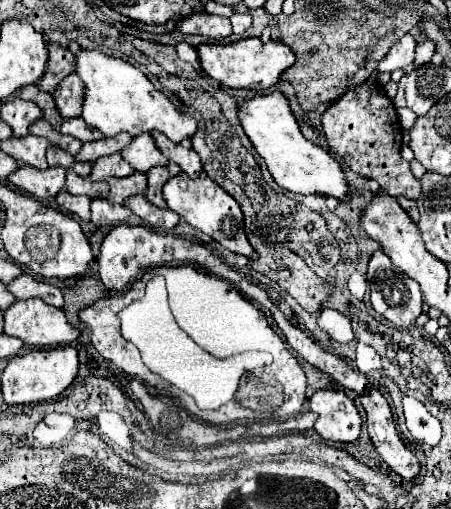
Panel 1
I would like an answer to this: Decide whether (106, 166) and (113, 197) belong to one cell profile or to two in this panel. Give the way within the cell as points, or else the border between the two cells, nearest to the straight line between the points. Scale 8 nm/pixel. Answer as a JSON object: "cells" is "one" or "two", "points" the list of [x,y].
{"cells":"two","points":[[106,180],[112,177],[129,177],[130,175],[133,175],[135,171]]}

